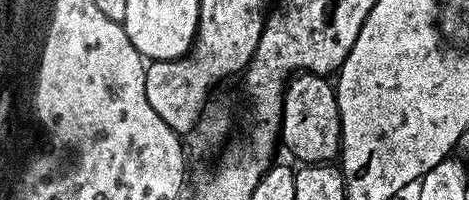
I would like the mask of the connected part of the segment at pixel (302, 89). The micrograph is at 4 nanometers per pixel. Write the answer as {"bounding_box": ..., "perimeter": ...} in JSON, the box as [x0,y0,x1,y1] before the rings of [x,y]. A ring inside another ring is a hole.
{"bounding_box":[281,73,341,164],"perimeter":[[[299,73],[288,82],[283,93],[283,126],[281,128],[281,143],[291,150],[295,159],[300,159],[300,164],[331,163],[339,154],[339,142],[341,141],[341,113],[337,109],[337,97],[330,78]]]}

